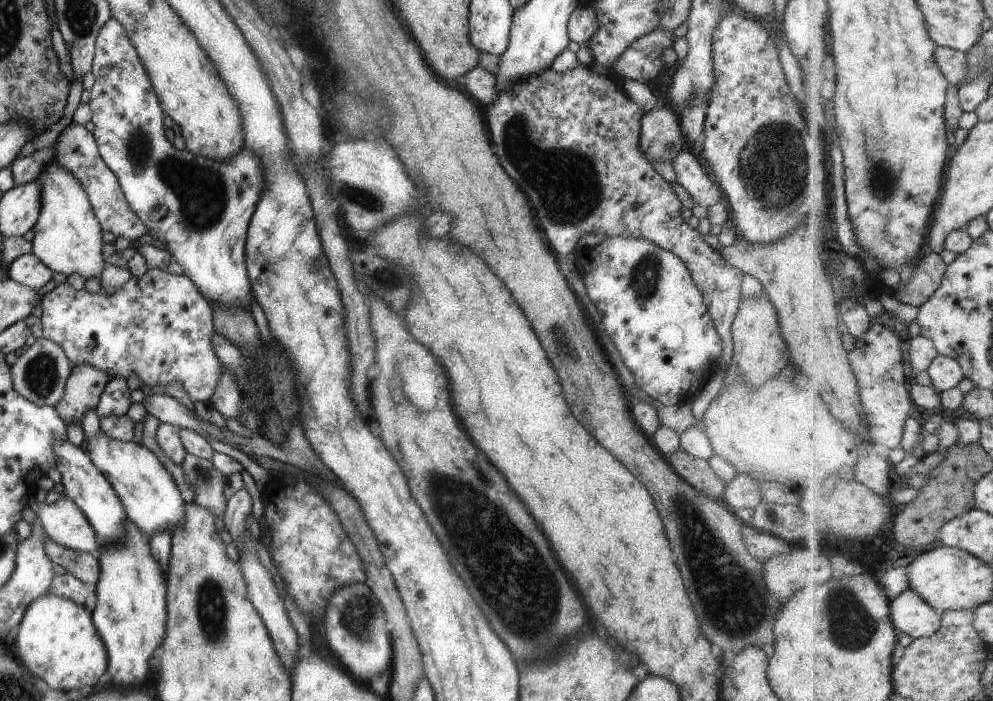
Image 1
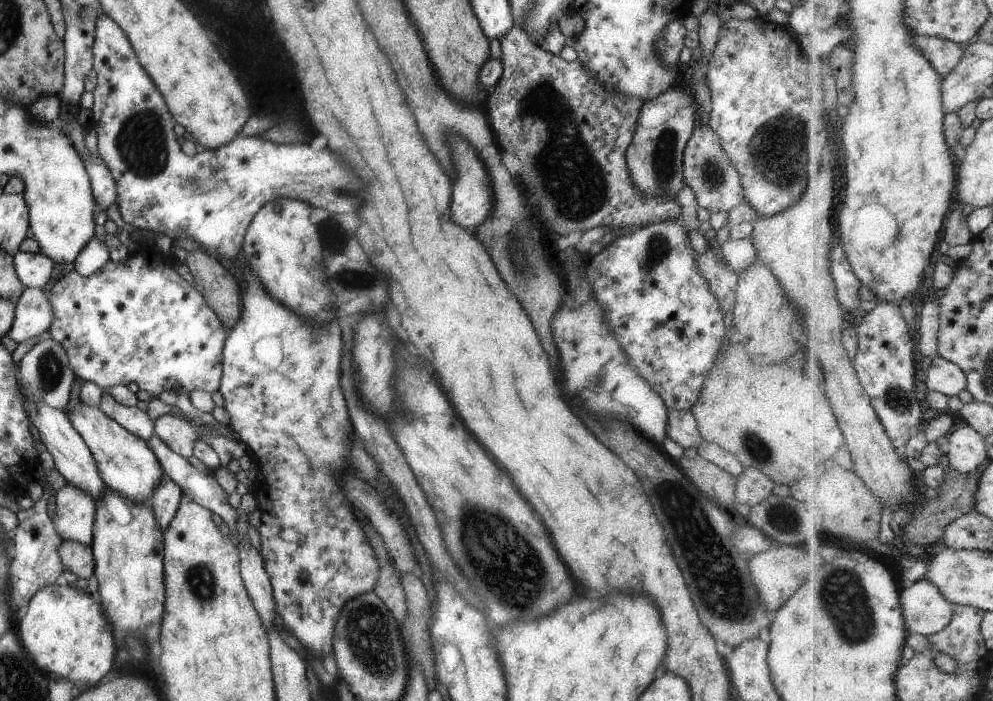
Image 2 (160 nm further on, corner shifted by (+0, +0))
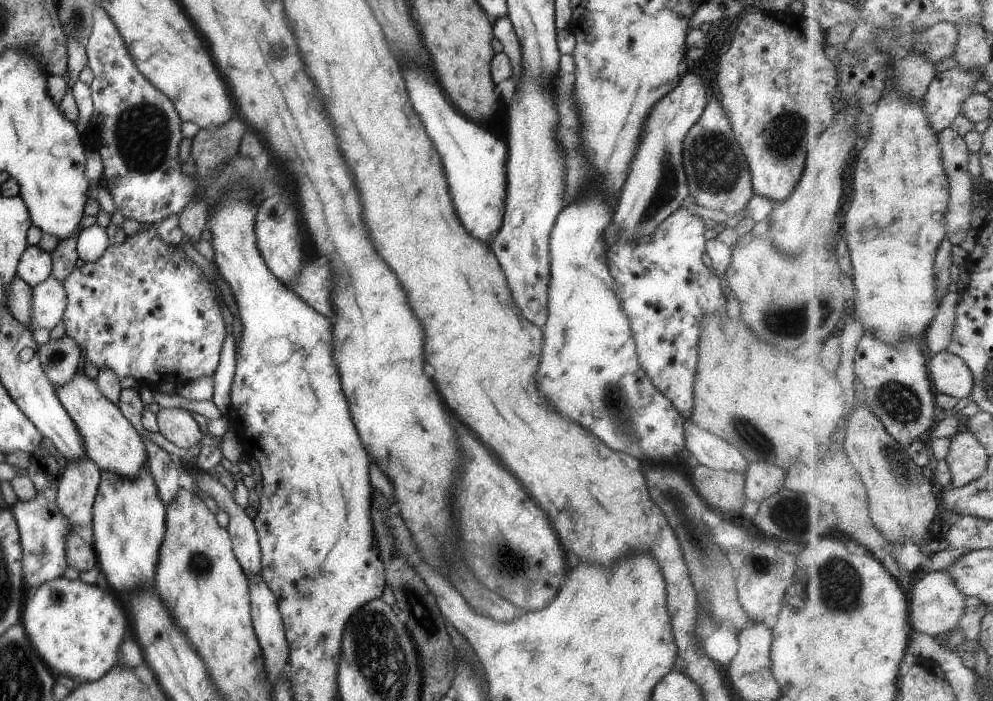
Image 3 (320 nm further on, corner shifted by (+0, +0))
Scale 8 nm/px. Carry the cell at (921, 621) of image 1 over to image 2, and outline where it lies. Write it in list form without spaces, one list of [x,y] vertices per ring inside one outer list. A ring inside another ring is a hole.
[[[930,580],[906,586],[902,599],[909,632],[930,637],[951,624],[955,605]]]

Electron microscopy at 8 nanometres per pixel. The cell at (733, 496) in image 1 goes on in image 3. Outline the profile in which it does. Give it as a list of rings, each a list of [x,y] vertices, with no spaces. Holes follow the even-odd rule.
[[[751,462],[743,473],[743,494],[748,501],[761,502],[782,487],[785,487],[786,474],[771,464]]]

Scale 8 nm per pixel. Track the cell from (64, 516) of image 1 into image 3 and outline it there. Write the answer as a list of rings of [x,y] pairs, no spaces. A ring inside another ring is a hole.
[[[88,457],[67,462],[58,476],[55,503],[71,529],[92,523],[92,505],[99,482],[100,472]]]

